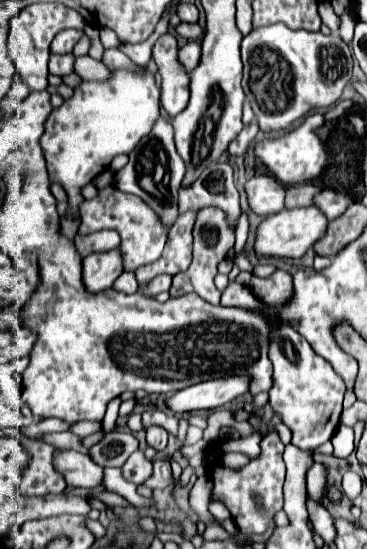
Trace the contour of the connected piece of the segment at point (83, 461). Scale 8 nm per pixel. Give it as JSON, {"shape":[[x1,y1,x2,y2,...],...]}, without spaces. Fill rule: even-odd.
{"shape":[[57,450,53,466,65,476,67,486,73,488,95,488,101,486,103,468,97,466,87,454,75,450]]}

